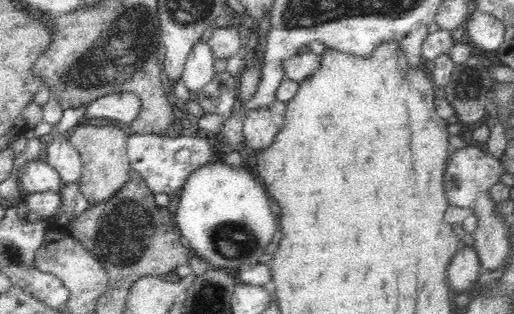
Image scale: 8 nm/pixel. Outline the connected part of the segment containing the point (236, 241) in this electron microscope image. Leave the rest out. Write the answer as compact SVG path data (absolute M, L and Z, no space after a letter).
M209 162L197 168L185 181L181 188L179 208L173 215L174 223L179 227L182 238L188 240L191 255L205 260L210 268L219 268L236 272L244 267L253 267L259 264L259 259L265 253L265 248L277 232L278 217L269 207L269 198L266 188L255 180L253 174L245 170L246 166L234 168L225 162Z

